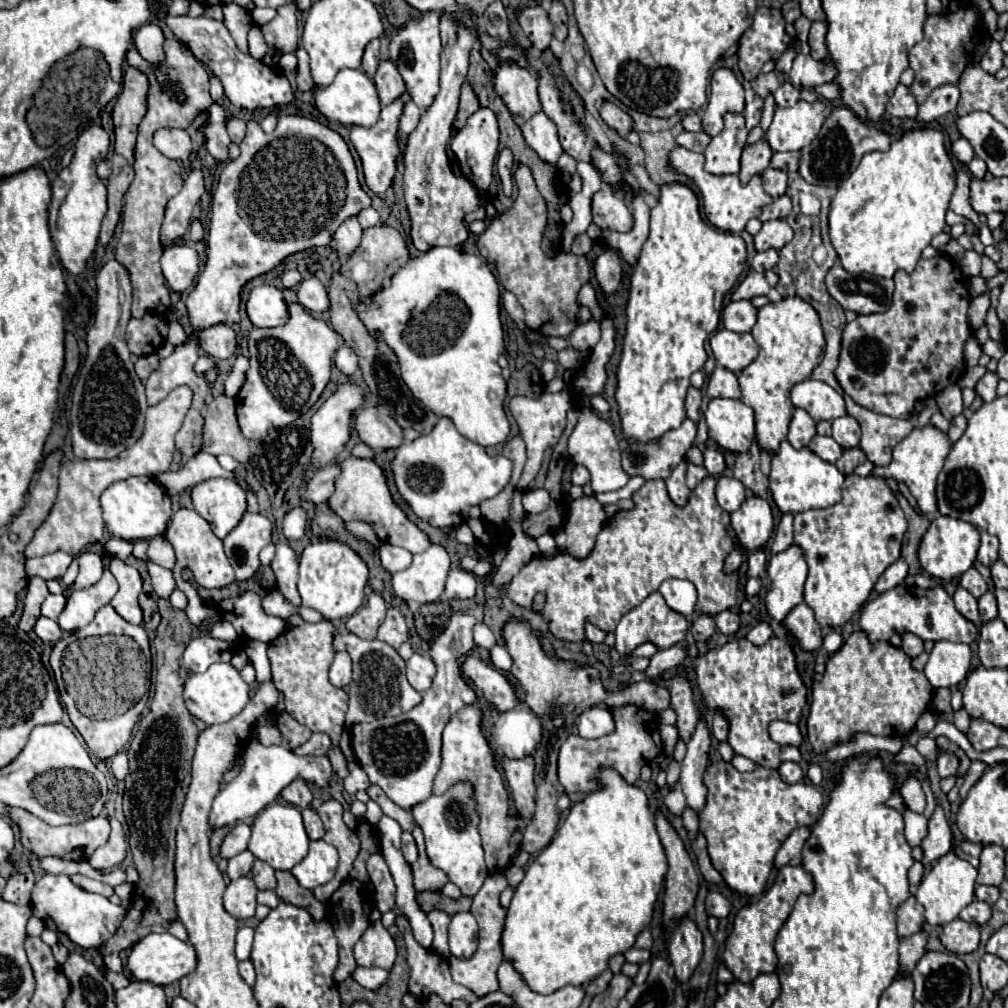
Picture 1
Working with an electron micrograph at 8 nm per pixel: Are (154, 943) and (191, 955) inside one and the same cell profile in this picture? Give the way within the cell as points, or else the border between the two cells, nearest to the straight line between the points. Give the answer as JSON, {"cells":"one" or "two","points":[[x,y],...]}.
{"cells":"one","points":[[173,950],[187,952]]}

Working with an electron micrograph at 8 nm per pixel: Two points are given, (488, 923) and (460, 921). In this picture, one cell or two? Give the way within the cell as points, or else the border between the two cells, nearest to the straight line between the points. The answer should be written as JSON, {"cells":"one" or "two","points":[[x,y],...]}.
{"cells":"two","points":[[450,956],[468,960],[469,958],[473,957],[473,954],[475,954],[476,949],[478,948],[478,924],[475,920],[475,917],[470,912]]}

